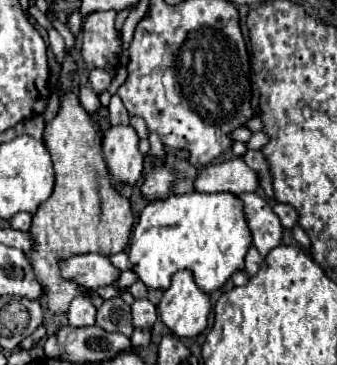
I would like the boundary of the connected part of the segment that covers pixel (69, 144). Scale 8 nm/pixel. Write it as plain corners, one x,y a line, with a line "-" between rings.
67,91
63,95
57,115
45,125
43,141
53,159
55,187
51,197
39,205
33,217
29,231
37,245
29,261
49,297
49,311
53,315
61,315
67,313
73,297
79,295
79,289
73,281
65,281
61,277
57,263
81,253
111,255
123,251
129,243
133,213
129,209
129,199
111,187
107,165
101,155
101,141
75,91

